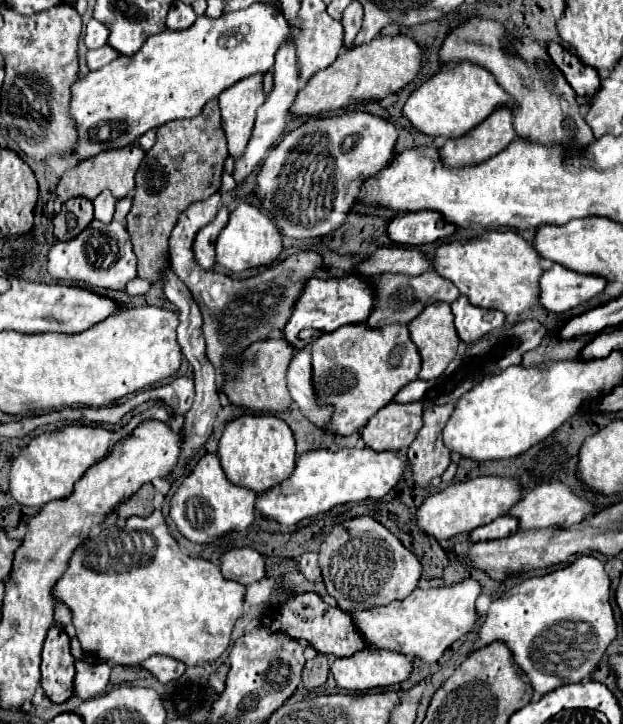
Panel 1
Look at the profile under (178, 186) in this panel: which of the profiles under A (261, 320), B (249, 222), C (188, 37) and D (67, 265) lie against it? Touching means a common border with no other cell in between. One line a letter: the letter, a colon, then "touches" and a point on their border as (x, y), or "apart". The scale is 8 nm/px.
A: touches (178, 221)
B: apart
C: touches (188, 118)
D: touches (129, 236)

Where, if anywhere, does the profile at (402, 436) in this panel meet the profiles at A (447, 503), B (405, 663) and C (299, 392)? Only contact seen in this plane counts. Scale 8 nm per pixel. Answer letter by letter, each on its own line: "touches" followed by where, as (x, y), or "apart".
A: apart
B: apart
C: apart

